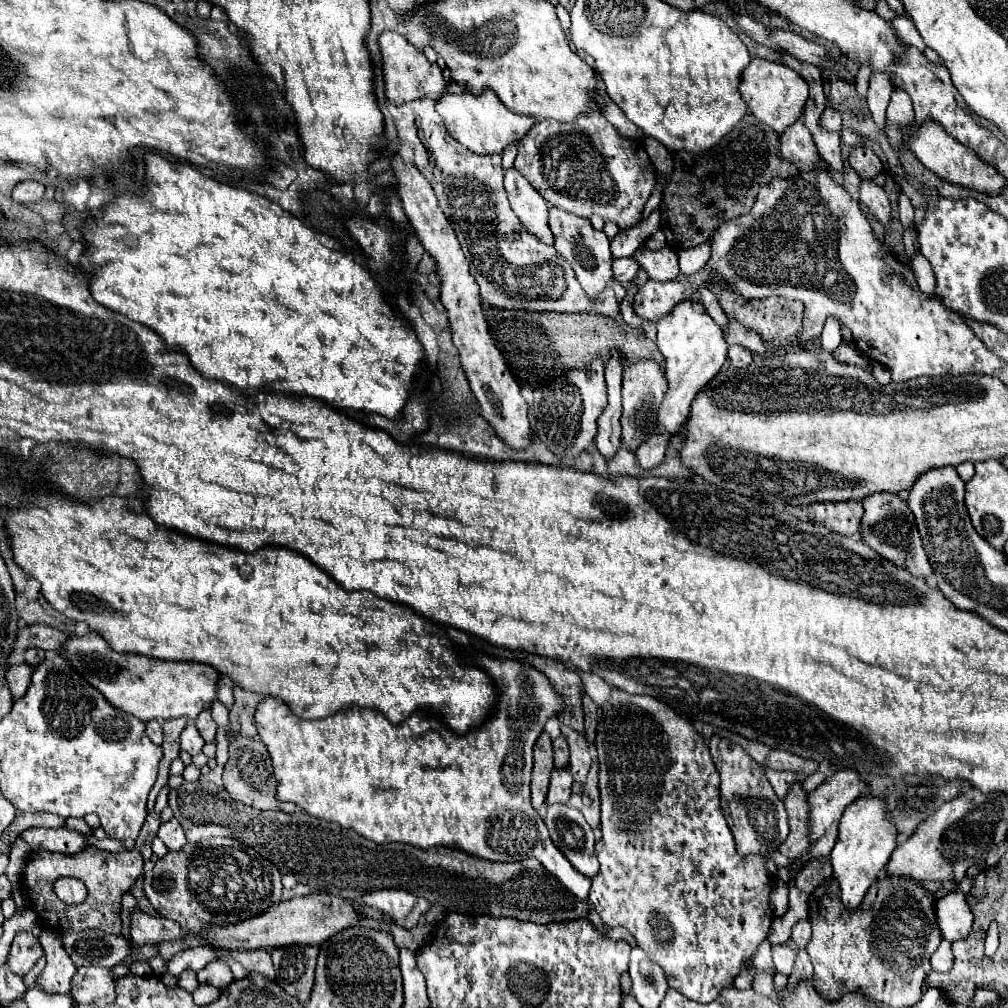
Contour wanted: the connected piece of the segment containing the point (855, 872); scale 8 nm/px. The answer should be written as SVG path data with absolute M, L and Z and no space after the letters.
M871 795L859 797L853 801L839 819L839 835L837 843L831 851L831 867L833 879L839 883L841 901L849 911L855 911L871 883L877 879L877 873L887 865L893 849L897 847L897 831L885 817L885 803Z

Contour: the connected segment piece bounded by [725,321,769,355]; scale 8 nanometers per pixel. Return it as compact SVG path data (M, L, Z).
M729 321L729 327L725 329L725 337L727 337L727 343L737 343L737 345L743 345L747 349L751 349L753 353L759 353L759 355L765 355L769 349L763 345L763 341L757 337L757 333Z

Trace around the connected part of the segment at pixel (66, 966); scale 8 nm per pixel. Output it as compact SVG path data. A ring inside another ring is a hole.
M43 929L39 941L41 941L45 957L47 957L47 965L41 971L41 975L37 977L39 989L45 993L67 995L71 977L77 971L77 967L73 965L73 961L65 953L65 949L61 945L61 935L55 931Z

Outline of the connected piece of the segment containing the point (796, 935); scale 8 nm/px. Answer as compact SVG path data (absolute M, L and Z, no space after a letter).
M799 921L795 927L793 927L793 935L791 935L793 943L797 945L797 949L805 949L809 939L811 939L811 925L809 921Z

